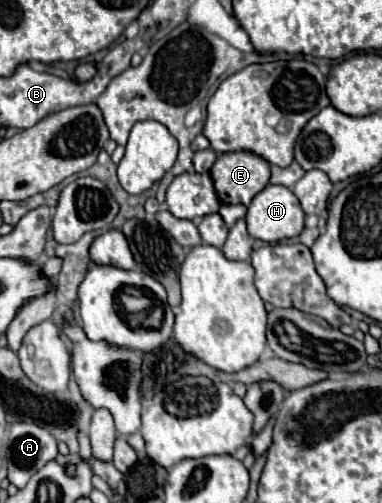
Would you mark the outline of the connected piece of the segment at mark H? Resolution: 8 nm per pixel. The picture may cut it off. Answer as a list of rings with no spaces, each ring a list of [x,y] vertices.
[[[267,185],[259,191],[245,215],[249,235],[267,243],[297,237],[303,231],[303,219],[297,197],[283,185]]]

